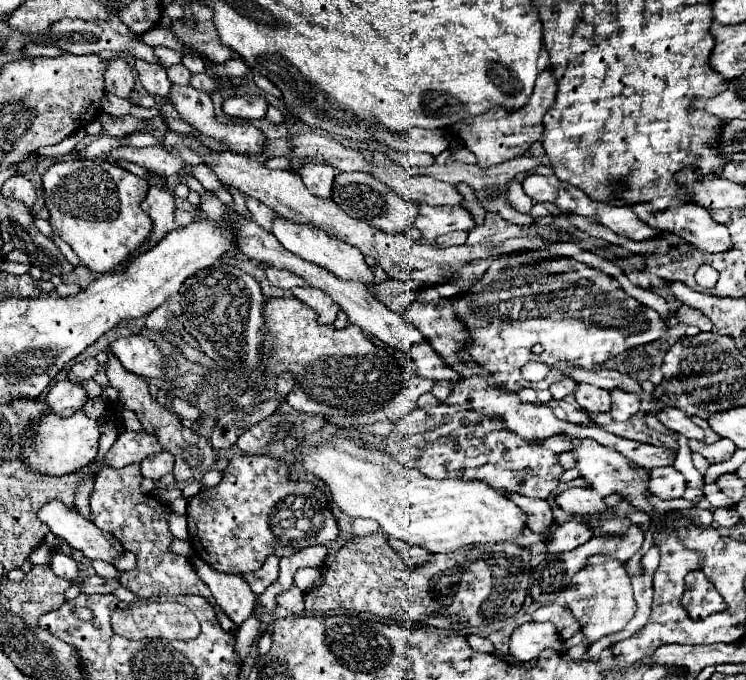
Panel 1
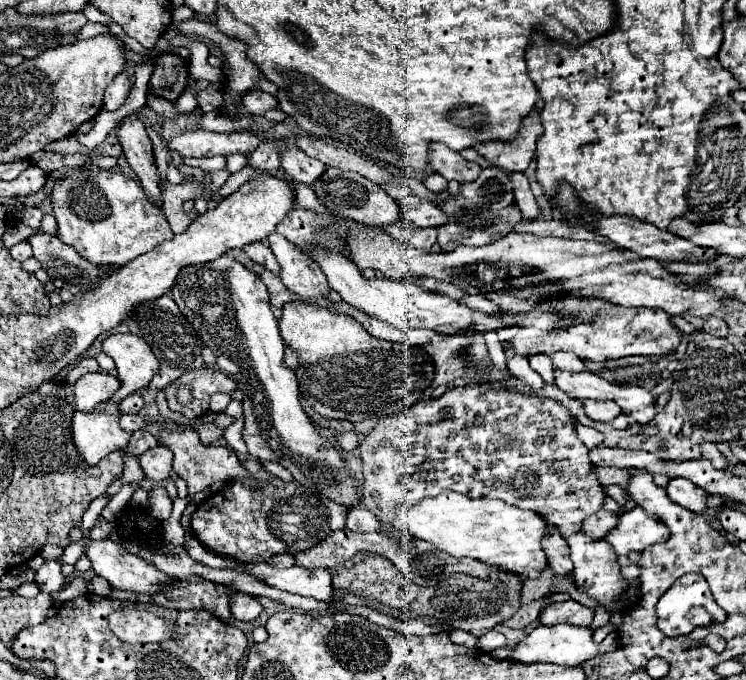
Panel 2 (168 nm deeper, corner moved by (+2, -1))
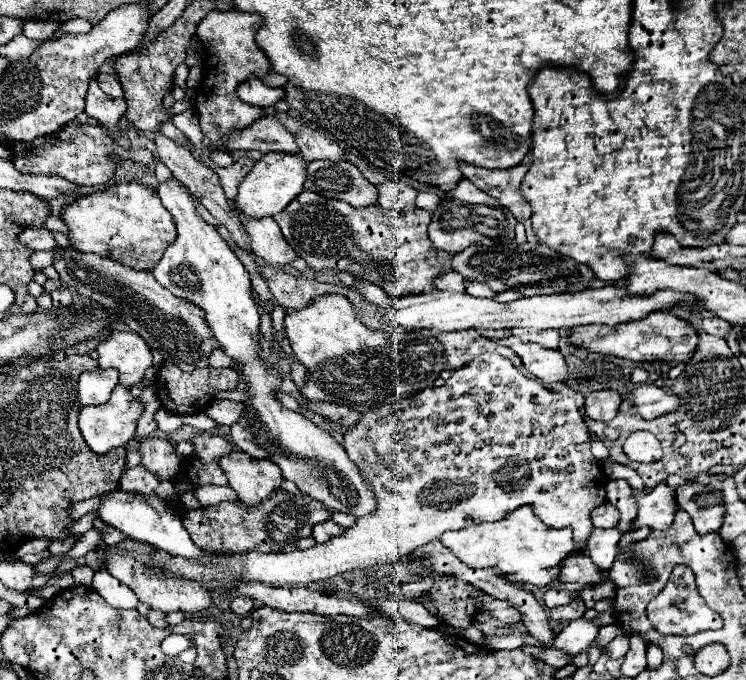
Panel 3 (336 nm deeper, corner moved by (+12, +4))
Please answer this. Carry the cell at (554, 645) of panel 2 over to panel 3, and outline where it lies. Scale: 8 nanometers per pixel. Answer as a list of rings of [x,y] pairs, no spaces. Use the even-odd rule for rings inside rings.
[[[606,611],[604,615],[600,615],[596,621],[588,621],[588,619],[574,619],[570,621],[560,633],[554,635],[552,639],[552,647],[558,651],[564,651],[568,657],[576,657],[582,651],[586,651],[586,647],[596,639],[600,625],[608,625],[614,623],[614,613]]]

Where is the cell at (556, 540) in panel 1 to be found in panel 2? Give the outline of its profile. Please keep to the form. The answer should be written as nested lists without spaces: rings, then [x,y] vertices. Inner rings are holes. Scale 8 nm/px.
[[[598,510],[596,514],[588,516],[586,522],[582,522],[582,528],[584,528],[586,534],[590,534],[592,538],[604,538],[616,524],[618,524],[618,514],[616,514],[616,512]]]

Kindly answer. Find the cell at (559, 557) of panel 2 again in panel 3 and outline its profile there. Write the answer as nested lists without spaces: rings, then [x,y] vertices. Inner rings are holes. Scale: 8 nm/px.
[[[568,555],[564,559],[564,565],[560,565],[558,581],[562,583],[578,583],[578,585],[588,585],[588,583],[600,583],[600,569],[592,563],[590,557],[580,557],[580,555]]]

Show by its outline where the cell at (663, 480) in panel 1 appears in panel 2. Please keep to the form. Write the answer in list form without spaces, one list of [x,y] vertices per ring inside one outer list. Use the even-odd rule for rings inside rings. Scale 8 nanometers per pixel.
[[[672,478],[666,486],[668,498],[696,514],[704,514],[708,520],[716,520],[718,512],[724,506],[724,500],[720,496],[708,494],[700,486],[694,486],[686,478]]]

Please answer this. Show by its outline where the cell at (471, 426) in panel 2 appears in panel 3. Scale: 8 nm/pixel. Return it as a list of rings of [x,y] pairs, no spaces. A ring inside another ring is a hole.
[[[482,353],[480,357],[476,357],[472,363],[456,369],[452,373],[452,377],[442,385],[442,387],[434,387],[434,389],[426,389],[422,393],[422,397],[418,399],[404,399],[404,401],[396,401],[396,403],[390,403],[390,405],[382,405],[382,407],[376,407],[372,411],[368,411],[366,415],[362,415],[362,419],[348,429],[348,433],[344,435],[344,449],[348,453],[348,457],[352,459],[352,463],[356,463],[356,467],[360,469],[360,473],[364,475],[364,481],[368,481],[370,489],[376,491],[376,511],[370,513],[368,517],[358,517],[356,525],[350,527],[344,535],[340,537],[334,537],[330,539],[328,543],[324,545],[314,545],[306,551],[292,551],[292,553],[242,553],[242,555],[234,555],[234,557],[228,557],[228,559],[222,559],[220,563],[214,563],[214,561],[188,561],[188,559],[182,559],[182,557],[174,557],[162,549],[156,549],[154,551],[154,557],[156,557],[156,563],[154,565],[160,573],[166,573],[166,575],[172,575],[172,577],[180,577],[180,579],[194,579],[194,581],[206,581],[208,585],[216,587],[216,589],[230,589],[234,585],[234,581],[260,581],[264,585],[306,585],[306,583],[314,583],[314,581],[322,581],[322,579],[332,579],[334,575],[338,573],[344,573],[344,571],[350,571],[350,569],[364,569],[364,567],[372,567],[372,565],[380,565],[380,563],[394,563],[394,561],[400,561],[402,557],[406,557],[410,551],[414,551],[416,547],[432,541],[432,539],[438,539],[444,531],[448,529],[462,529],[464,527],[464,519],[470,517],[474,521],[498,521],[502,519],[508,511],[520,507],[520,505],[532,505],[534,507],[534,513],[544,521],[544,523],[550,523],[552,527],[570,527],[574,531],[574,543],[578,545],[578,553],[584,553],[588,555],[588,537],[592,533],[592,521],[590,521],[590,511],[594,507],[598,507],[600,503],[606,501],[606,475],[602,473],[602,465],[600,461],[596,461],[590,453],[590,433],[588,433],[588,427],[582,419],[582,413],[580,409],[576,407],[574,399],[570,397],[564,397],[560,393],[554,393],[550,389],[546,389],[540,381],[534,381],[534,379],[526,379],[524,375],[518,373],[518,369],[504,357],[496,355],[496,353]]]

